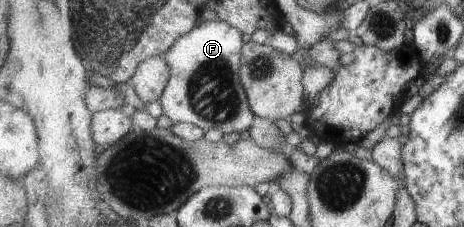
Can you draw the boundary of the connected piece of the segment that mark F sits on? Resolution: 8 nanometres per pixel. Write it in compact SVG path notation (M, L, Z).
M225 20L200 23L195 29L184 34L179 42L165 54L166 61L172 68L168 89L162 98L167 116L174 123L193 123L207 131L218 129L223 134L231 134L231 132L240 134L250 131L258 116L252 109L250 94L242 81L245 45L245 32Z

